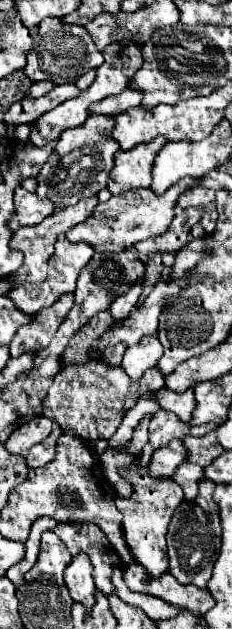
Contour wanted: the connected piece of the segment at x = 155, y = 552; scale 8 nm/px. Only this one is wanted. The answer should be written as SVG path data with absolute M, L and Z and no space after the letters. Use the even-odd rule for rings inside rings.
M140 453L140 455L134 457L130 467L120 467L118 469L118 473L122 477L126 477L126 481L132 485L132 495L130 497L120 497L118 495L116 497L116 507L124 515L122 531L124 531L124 539L130 547L132 555L136 557L136 561L140 565L146 567L146 571L150 575L156 577L156 575L160 575L168 569L166 531L168 531L168 523L170 523L170 517L172 517L174 509L184 499L184 493L172 477L152 477L150 469L148 469L150 463L152 463L150 453Z

